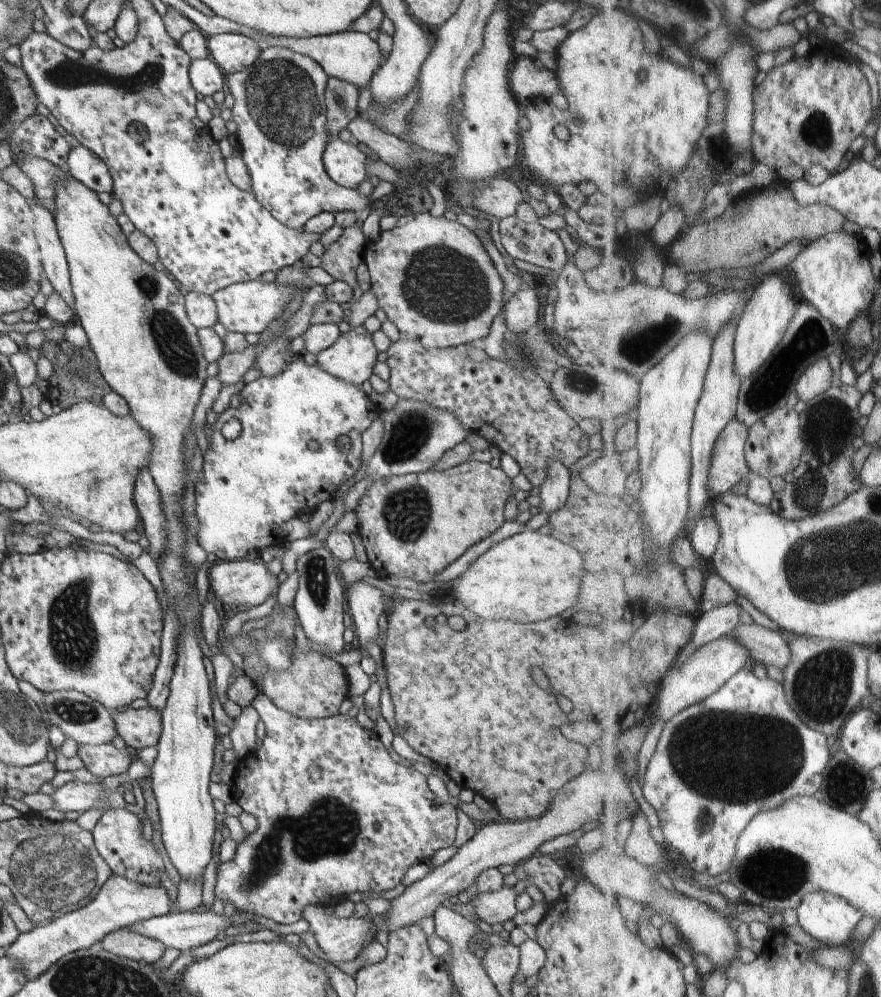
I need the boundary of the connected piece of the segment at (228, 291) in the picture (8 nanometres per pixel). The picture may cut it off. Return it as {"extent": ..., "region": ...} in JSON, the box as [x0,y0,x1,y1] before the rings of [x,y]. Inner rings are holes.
{"extent":[211,278,299,334],"region":[[[260,278],[255,281],[236,283],[217,290],[211,297],[217,306],[217,319],[228,332],[242,333],[256,332],[260,334],[275,318],[278,318],[287,304],[299,291],[292,285],[277,285],[264,283]]]}

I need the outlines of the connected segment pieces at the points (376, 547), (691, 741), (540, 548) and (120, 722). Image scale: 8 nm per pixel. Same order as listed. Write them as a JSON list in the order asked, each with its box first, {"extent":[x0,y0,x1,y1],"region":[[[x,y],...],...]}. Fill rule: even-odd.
[{"extent":[353,458,511,582],"region":[[[471,458],[460,465],[442,471],[429,470],[421,473],[410,473],[370,481],[365,493],[361,496],[361,499],[359,499],[357,507],[353,510],[355,511],[356,518],[358,518],[357,532],[360,534],[360,538],[362,538],[362,544],[364,544],[366,550],[367,562],[375,569],[378,576],[382,578],[394,574],[400,578],[416,580],[416,582],[431,581],[435,574],[442,572],[447,566],[456,562],[470,546],[484,540],[484,538],[496,532],[496,530],[504,524],[504,506],[510,496],[511,485],[511,479],[506,475],[502,467],[494,468],[489,462],[476,461]]]},{"extent":[639,667,832,875],"region":[[[746,667],[722,690],[666,723],[639,790],[656,808],[671,852],[683,854],[693,870],[717,875],[733,867],[742,833],[758,814],[781,807],[795,796],[822,791],[826,778],[818,774],[824,774],[832,756],[830,738],[806,724],[790,704],[785,684],[756,676]]]},{"extent":[449,530,581,622],"region":[[[535,530],[524,531],[488,548],[470,564],[465,572],[453,580],[454,585],[449,591],[454,600],[461,602],[467,609],[483,619],[492,621],[496,618],[508,618],[516,622],[536,622],[552,614],[564,612],[566,608],[576,604],[581,577],[581,573],[578,572],[580,569],[580,554],[572,546],[558,542],[549,531],[546,534]]]},{"extent":[111,707,161,750],"region":[[[124,707],[111,711],[115,722],[117,734],[120,735],[127,746],[134,750],[142,750],[155,746],[161,735],[161,716],[155,709],[136,709]]]}]

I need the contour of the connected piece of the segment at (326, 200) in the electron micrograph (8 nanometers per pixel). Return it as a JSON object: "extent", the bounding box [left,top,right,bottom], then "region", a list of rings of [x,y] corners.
{"extent":[226,47,373,230],"region":[[[268,47],[259,54],[259,57],[254,61],[254,64],[251,64],[248,68],[242,69],[241,71],[228,74],[226,78],[230,89],[229,92],[234,97],[234,104],[231,111],[233,114],[233,120],[238,125],[238,133],[236,136],[243,148],[243,153],[240,156],[244,159],[251,176],[250,192],[256,199],[258,199],[258,202],[262,204],[264,208],[267,208],[270,211],[270,214],[272,214],[278,222],[285,224],[291,229],[302,230],[304,224],[306,224],[312,216],[316,216],[316,214],[320,214],[320,212],[360,212],[364,210],[369,203],[373,204],[371,198],[362,194],[360,191],[357,191],[356,189],[347,189],[346,187],[336,184],[325,171],[323,154],[328,143],[327,136],[329,135],[327,130],[324,129],[326,110],[325,90],[329,77],[330,76],[328,76],[322,66],[318,64],[318,61],[314,60],[311,56],[294,52],[288,47]]]}

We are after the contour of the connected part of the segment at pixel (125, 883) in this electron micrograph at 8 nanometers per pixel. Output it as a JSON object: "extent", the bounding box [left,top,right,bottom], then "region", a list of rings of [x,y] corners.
{"extent":[5,873,173,981],"region":[[[112,873],[99,888],[98,894],[85,907],[67,912],[64,916],[51,920],[50,924],[35,926],[31,931],[20,933],[15,942],[6,948],[5,956],[18,961],[24,968],[25,977],[31,981],[63,956],[100,943],[103,937],[111,932],[172,911],[173,904],[162,884],[146,886]]]}

